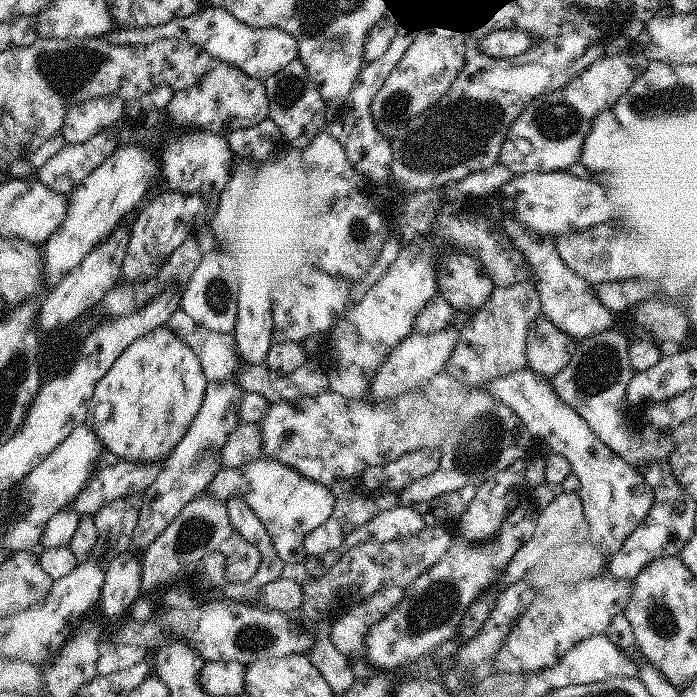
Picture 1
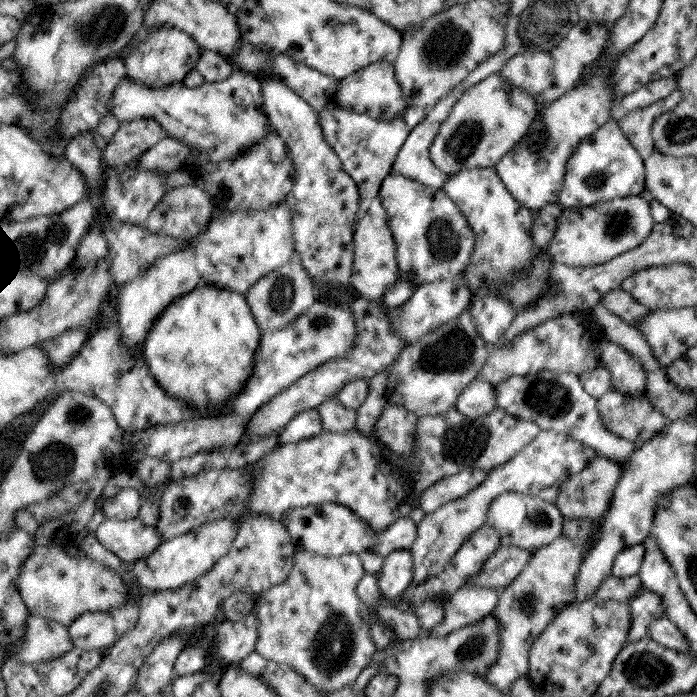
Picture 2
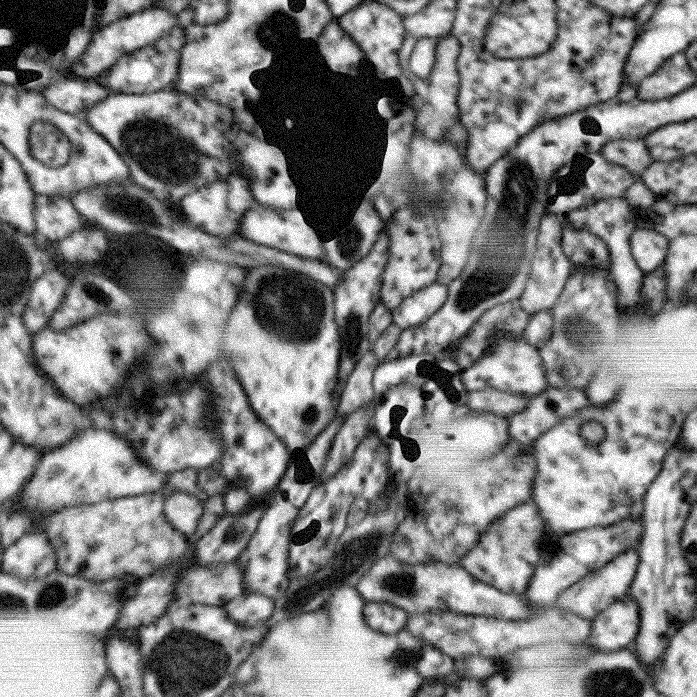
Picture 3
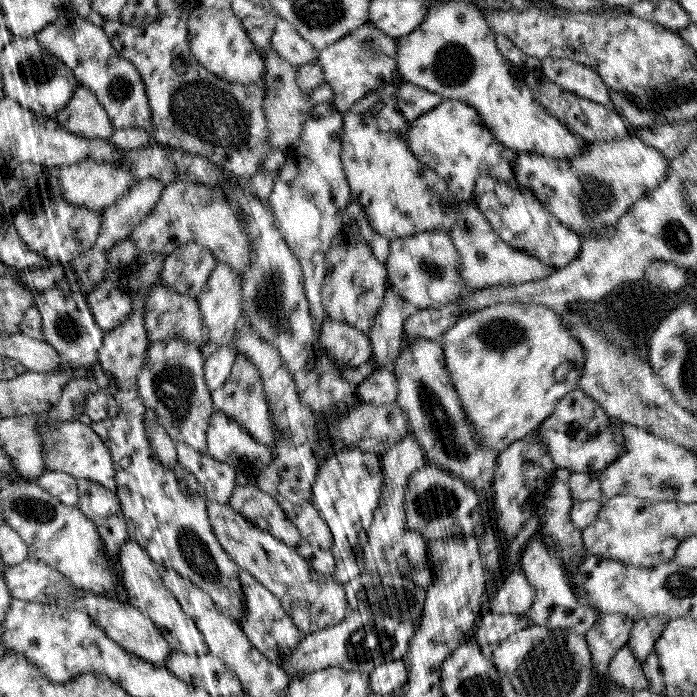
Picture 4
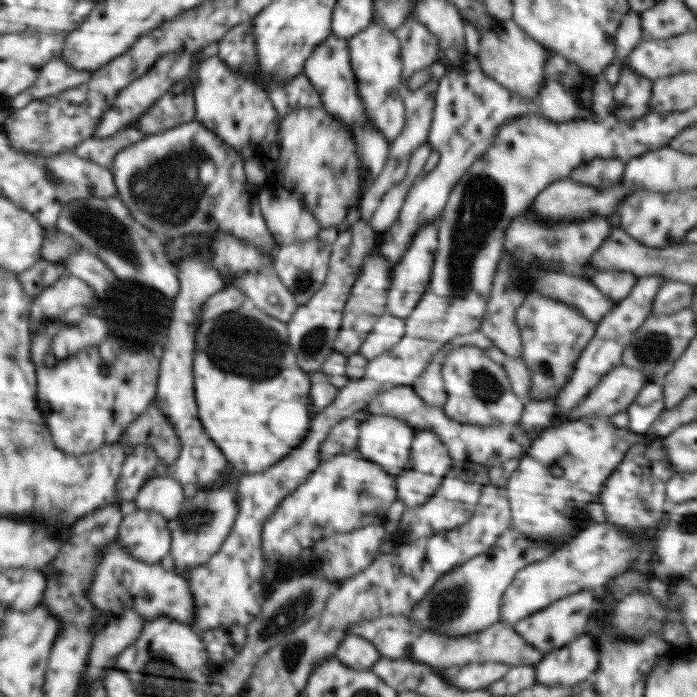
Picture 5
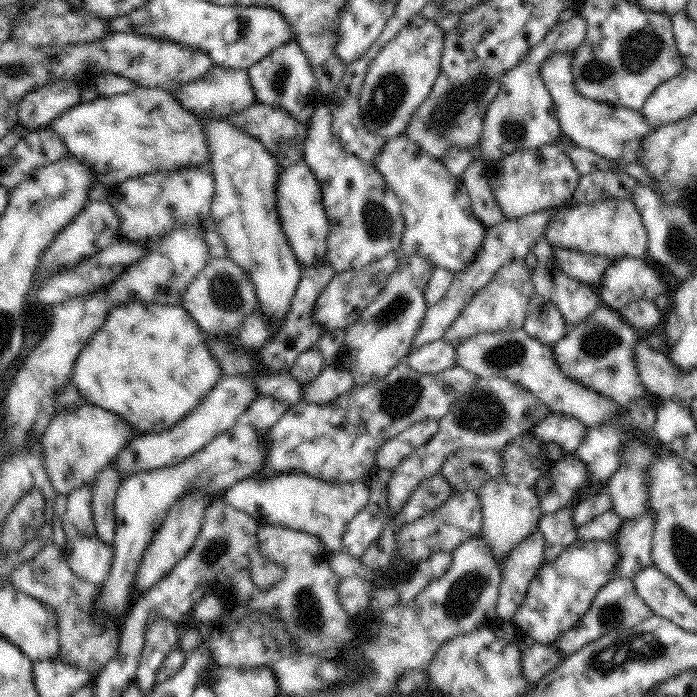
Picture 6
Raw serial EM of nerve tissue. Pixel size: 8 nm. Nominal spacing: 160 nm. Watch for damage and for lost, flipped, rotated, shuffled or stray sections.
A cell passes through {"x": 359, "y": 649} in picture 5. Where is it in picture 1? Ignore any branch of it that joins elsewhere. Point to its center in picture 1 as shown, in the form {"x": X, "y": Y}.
{"x": 222, "y": 679}

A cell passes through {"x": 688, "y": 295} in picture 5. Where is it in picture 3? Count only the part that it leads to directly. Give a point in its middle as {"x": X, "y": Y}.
{"x": 687, "y": 254}

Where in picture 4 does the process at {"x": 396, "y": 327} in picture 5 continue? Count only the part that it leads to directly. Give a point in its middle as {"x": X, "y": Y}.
{"x": 345, "y": 348}

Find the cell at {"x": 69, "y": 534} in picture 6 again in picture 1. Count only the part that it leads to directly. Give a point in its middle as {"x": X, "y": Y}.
{"x": 61, "y": 529}

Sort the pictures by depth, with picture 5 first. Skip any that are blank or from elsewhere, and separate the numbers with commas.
5, 3, 4, 1, 6, 2

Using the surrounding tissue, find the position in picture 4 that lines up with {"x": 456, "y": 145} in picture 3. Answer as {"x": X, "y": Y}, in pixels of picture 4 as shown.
{"x": 291, "y": 166}

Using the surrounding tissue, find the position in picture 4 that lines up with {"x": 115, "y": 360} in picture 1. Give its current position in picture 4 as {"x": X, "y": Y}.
{"x": 574, "y": 317}

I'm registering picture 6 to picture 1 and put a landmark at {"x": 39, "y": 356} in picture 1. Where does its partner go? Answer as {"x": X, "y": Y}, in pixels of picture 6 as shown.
{"x": 18, "y": 332}

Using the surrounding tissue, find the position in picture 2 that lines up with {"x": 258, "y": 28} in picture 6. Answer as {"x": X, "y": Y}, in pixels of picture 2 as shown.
{"x": 356, "y": 43}

